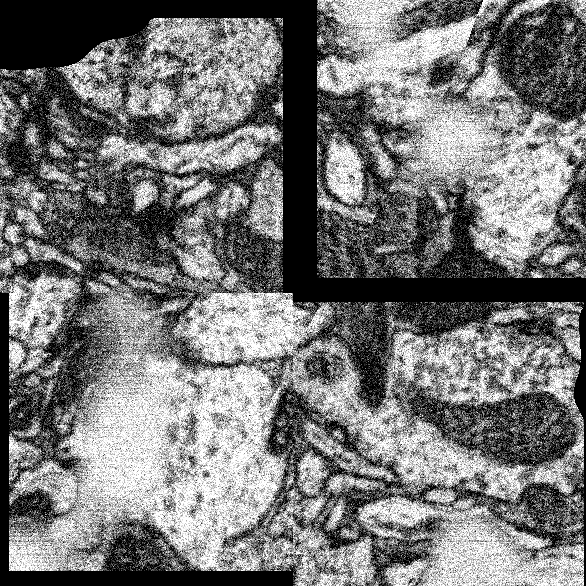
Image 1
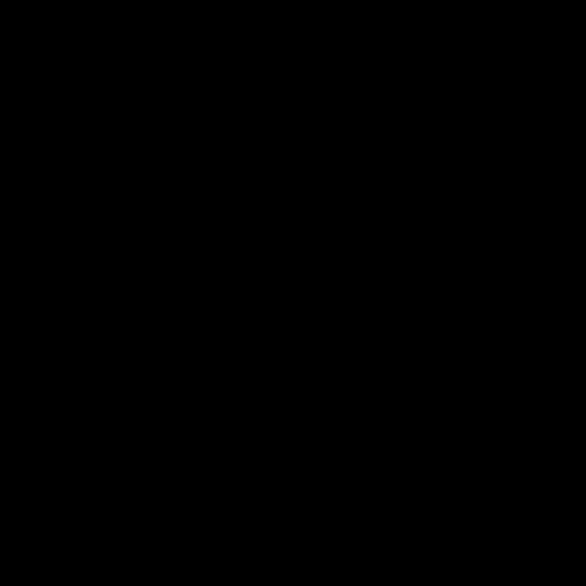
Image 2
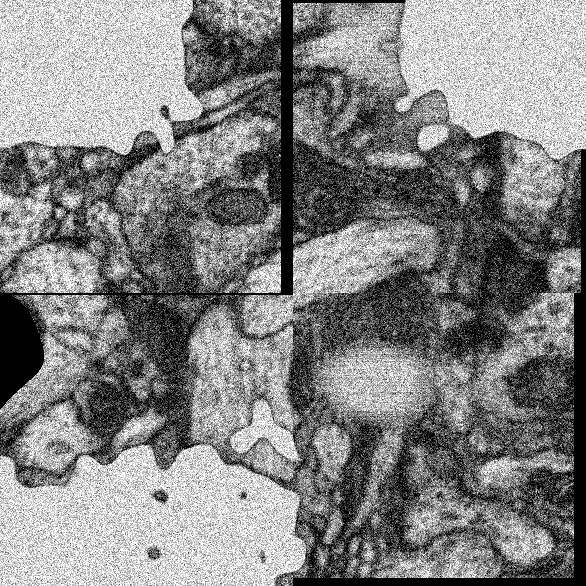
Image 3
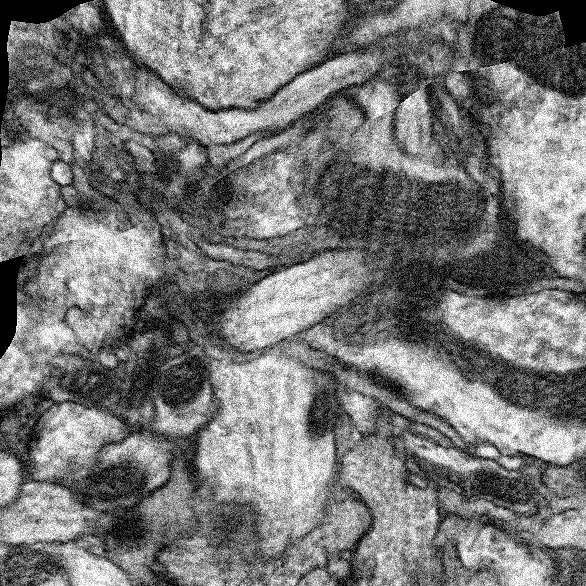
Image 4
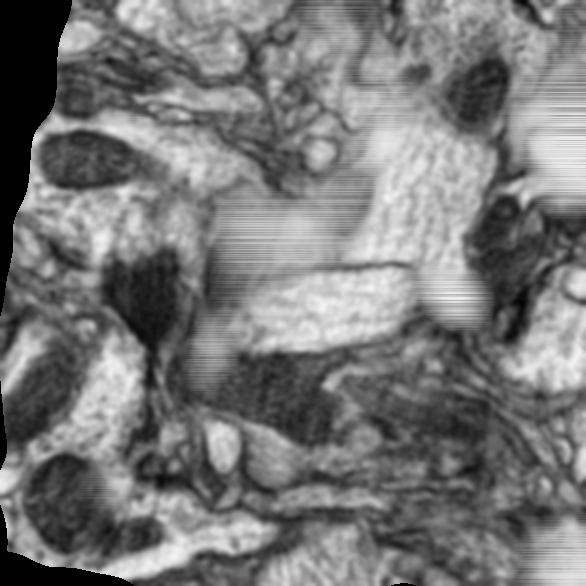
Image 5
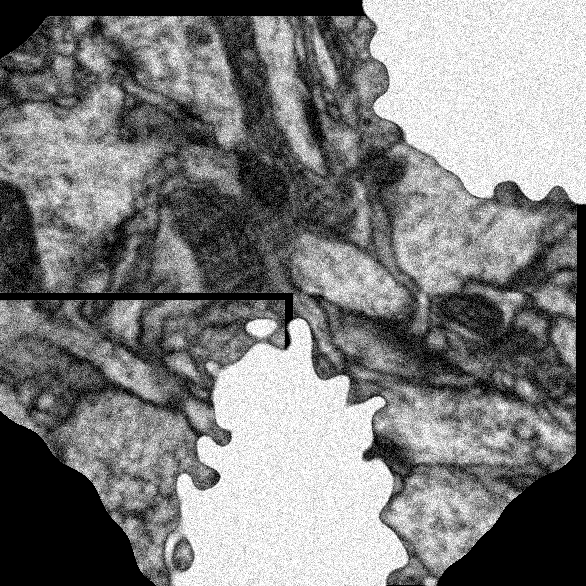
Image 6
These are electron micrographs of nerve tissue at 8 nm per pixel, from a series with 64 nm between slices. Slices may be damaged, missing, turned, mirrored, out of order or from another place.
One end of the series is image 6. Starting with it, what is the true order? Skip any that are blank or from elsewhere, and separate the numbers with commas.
6, 4, 1, 5, 3

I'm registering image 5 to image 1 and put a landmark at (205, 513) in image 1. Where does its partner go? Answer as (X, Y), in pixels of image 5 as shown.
(426, 145)

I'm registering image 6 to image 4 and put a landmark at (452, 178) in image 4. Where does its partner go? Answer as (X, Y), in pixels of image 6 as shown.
(171, 233)

